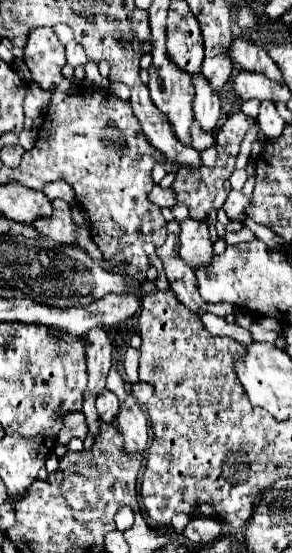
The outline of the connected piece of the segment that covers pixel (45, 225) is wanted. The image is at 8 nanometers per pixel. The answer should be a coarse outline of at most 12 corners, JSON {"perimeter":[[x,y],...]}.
{"perimeter":[[54,200],[52,218],[32,226],[60,244],[74,244],[70,204]]}

